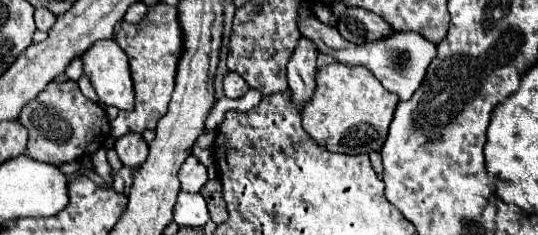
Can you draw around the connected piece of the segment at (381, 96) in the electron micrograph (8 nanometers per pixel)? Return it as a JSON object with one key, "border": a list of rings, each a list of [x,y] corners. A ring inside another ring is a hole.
{"border":[[[337,62],[319,68],[315,80],[315,92],[303,108],[305,132],[329,152],[369,154],[371,150],[381,150],[399,102],[397,96],[391,92],[387,94],[367,68],[351,68]]]}

